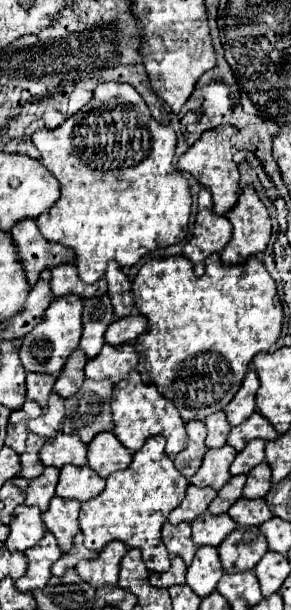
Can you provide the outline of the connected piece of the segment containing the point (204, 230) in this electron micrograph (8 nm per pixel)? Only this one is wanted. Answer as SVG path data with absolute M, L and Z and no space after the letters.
M204 188L198 196L198 214L192 240L184 246L184 256L192 260L196 276L204 274L204 260L210 254L220 254L232 236L232 224L226 216L212 212L212 196Z

